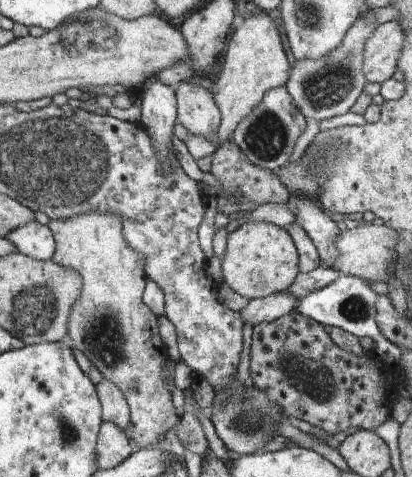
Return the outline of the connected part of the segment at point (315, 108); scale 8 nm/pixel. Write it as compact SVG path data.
M367 6L362 12L362 18L354 20L350 30L346 32L342 44L328 56L322 56L318 60L296 60L295 66L290 70L289 81L285 85L294 102L297 102L297 110L302 112L306 120L314 118L322 121L334 118L350 112L350 108L356 104L363 92L362 88L367 84L363 72L364 46L379 25L375 19L376 9L375 6Z

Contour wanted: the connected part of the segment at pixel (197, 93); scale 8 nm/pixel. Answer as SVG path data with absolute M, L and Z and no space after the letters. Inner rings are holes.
M187 81L179 82L176 91L176 122L186 127L196 136L216 140L216 130L220 124L220 111L214 104L210 89Z

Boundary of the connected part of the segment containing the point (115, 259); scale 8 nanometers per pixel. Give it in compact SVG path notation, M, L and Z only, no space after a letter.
M88 212L70 218L52 218L48 226L53 231L56 242L55 262L60 266L76 269L82 278L86 278L86 294L82 294L82 302L74 306L74 322L70 322L70 336L67 336L66 340L98 368L104 379L116 383L126 397L130 424L125 433L134 451L146 446L153 447L158 444L158 438L162 434L176 427L178 416L174 412L172 392L168 390L166 378L162 376L162 366L166 364L168 356L164 352L162 342L158 342L158 320L143 300L148 277L145 272L145 257L127 242L122 218L112 212Z

